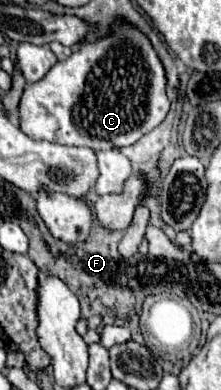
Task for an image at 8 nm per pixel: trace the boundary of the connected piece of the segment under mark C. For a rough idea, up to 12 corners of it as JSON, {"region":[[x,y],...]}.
{"region":[[125,19],[25,87],[21,131],[95,151],[169,111],[163,63]]}

